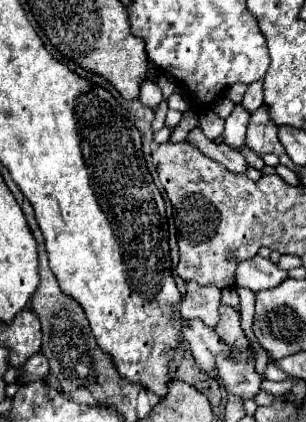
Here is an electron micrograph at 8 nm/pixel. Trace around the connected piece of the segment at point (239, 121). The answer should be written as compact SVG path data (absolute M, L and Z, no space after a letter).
M236 104L234 112L226 118L226 128L222 132L224 144L228 144L232 150L240 150L246 144L246 126L248 126L250 114L242 108L242 104Z

